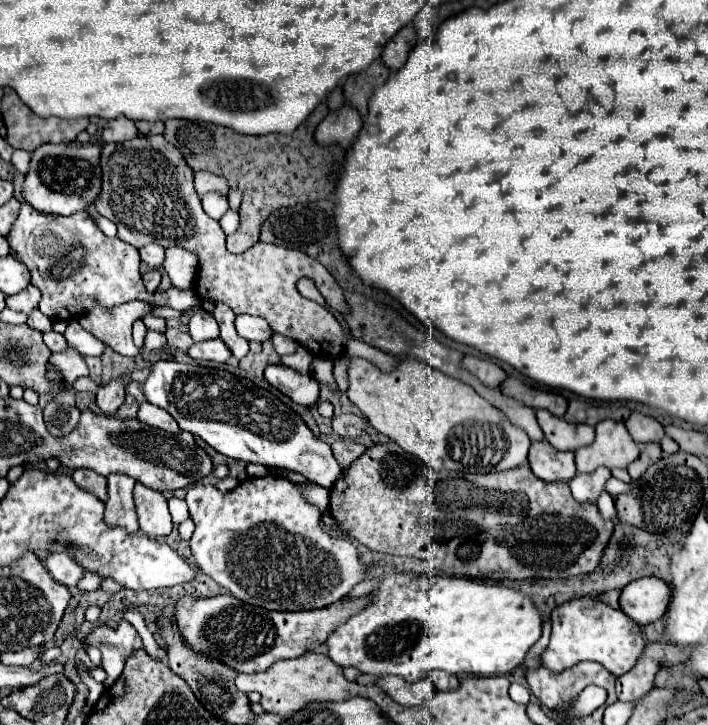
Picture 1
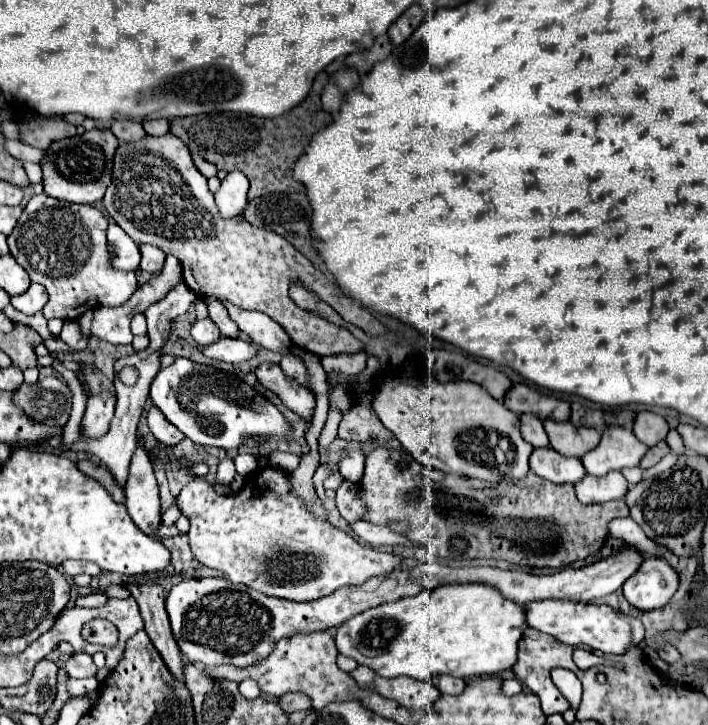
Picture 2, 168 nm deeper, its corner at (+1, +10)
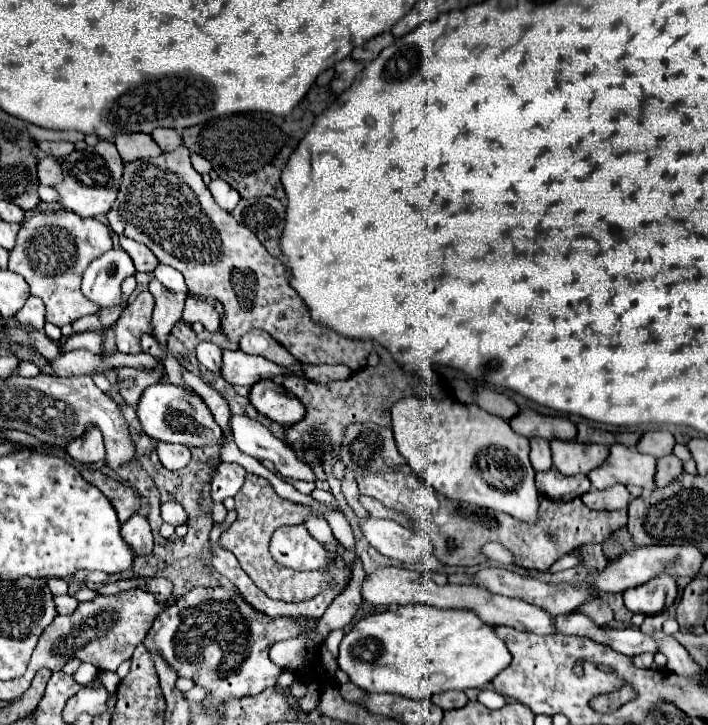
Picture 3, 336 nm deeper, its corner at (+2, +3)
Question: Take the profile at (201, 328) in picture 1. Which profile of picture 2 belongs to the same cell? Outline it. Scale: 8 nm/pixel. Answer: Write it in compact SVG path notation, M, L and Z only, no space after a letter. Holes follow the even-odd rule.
M211 318L197 320L197 322L193 324L191 334L193 334L193 338L195 338L195 342L197 342L199 346L209 346L209 344L213 344L213 342L217 342L217 340L221 338L221 334L219 334L217 326L213 326Z

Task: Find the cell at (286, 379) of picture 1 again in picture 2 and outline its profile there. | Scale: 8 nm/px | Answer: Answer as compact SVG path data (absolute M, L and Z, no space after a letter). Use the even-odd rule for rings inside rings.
M263 362L257 366L255 376L257 376L259 384L263 384L267 390L277 394L289 410L293 410L297 416L305 418L307 422L313 420L315 394L305 390L305 386L301 386L299 382L293 382L293 378L285 376L283 370L279 368L279 364Z

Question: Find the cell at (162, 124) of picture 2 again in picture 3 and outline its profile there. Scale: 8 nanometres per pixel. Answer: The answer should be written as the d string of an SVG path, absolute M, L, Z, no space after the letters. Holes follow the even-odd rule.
M154 129L150 135L162 151L174 151L182 145L182 137L174 129Z

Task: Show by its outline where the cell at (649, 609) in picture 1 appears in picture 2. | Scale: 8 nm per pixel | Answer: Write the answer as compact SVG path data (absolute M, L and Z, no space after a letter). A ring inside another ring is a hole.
M647 558L641 570L623 584L623 596L637 610L663 608L677 592L679 576L665 558Z

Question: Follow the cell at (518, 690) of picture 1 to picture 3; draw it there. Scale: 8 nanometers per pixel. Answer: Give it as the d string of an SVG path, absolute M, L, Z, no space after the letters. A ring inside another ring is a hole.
M482 689L478 695L478 701L488 709L502 709L508 703L508 699L504 695L498 695L498 691L494 689Z

